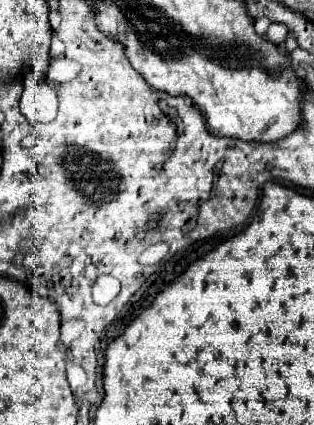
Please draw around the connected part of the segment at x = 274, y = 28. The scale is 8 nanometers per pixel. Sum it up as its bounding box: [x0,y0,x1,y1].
[267,23,287,45]

